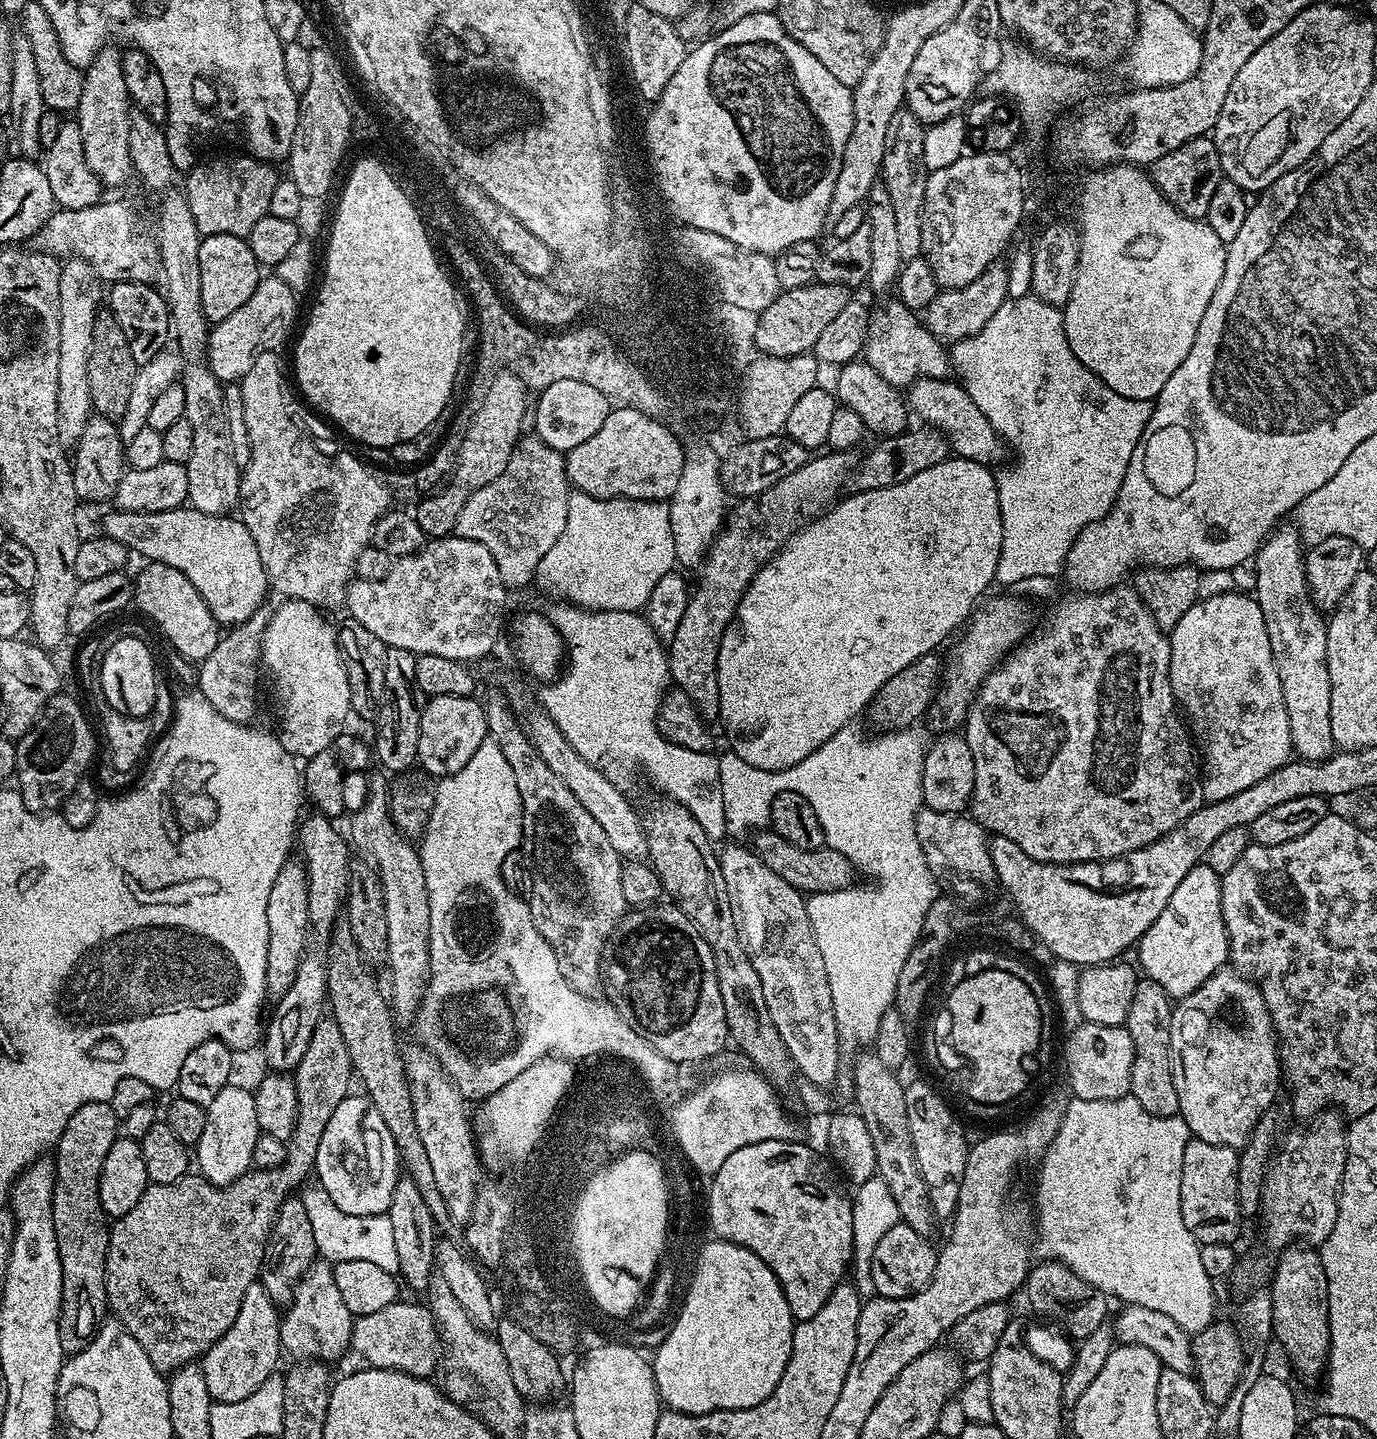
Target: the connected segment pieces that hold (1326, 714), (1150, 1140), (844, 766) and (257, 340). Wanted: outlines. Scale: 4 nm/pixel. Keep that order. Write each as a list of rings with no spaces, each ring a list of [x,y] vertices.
[[[1292,526],[1284,527],[1277,527],[1254,557],[1254,598],[1262,610],[1274,666],[1282,682],[1293,753],[1301,760],[1327,760],[1336,748],[1334,734],[1330,734],[1330,670],[1326,666],[1328,626],[1308,589],[1304,569],[1306,552],[1299,531]]]
[[[1130,1094],[1117,1100],[1077,1100],[1072,1098],[1069,1101],[1064,1109],[1060,1129],[1054,1134],[1054,1142],[1050,1142],[1050,1146],[1038,1161],[1040,1169],[1036,1172],[1034,1240],[1038,1245],[1038,1252],[1040,1248],[1039,1255],[1045,1260],[1057,1260],[1060,1264],[1065,1264],[1067,1268],[1074,1270],[1074,1274],[1078,1274],[1078,1278],[1082,1278],[1082,1282],[1090,1282],[1090,1286],[1094,1286],[1105,1296],[1109,1298],[1117,1296],[1118,1299],[1124,1300],[1120,1302],[1125,1305],[1137,1304],[1138,1306],[1146,1306],[1150,1310],[1158,1310],[1162,1314],[1174,1318],[1174,1322],[1178,1322],[1178,1326],[1182,1326],[1182,1330],[1186,1330],[1189,1334],[1195,1334],[1192,1336],[1192,1353],[1196,1359],[1195,1375],[1198,1377],[1199,1386],[1204,1391],[1204,1397],[1208,1399],[1209,1404],[1213,1406],[1224,1404],[1226,1398],[1234,1390],[1234,1386],[1240,1381],[1240,1372],[1246,1363],[1246,1349],[1239,1331],[1231,1323],[1229,1323],[1230,1325],[1212,1324],[1212,1319],[1216,1316],[1216,1292],[1212,1289],[1215,1288],[1214,1281],[1208,1277],[1206,1269],[1202,1267],[1201,1244],[1194,1238],[1194,1234],[1190,1234],[1190,1230],[1186,1230],[1186,1222],[1182,1222],[1182,1202],[1180,1201],[1182,1157],[1186,1155],[1186,1146],[1190,1139],[1186,1122],[1178,1114],[1166,1118],[1146,1114],[1146,1110],[1142,1110],[1142,1102],[1138,1102]]]
[[[849,726],[838,730],[838,734],[834,734],[834,738],[830,738],[826,742],[822,742],[822,746],[818,746],[818,750],[814,750],[814,754],[802,758],[800,765],[792,769],[791,782],[796,787],[796,791],[802,794],[802,798],[806,798],[806,802],[810,802],[814,814],[818,814],[818,822],[822,822],[825,845],[838,850],[838,854],[846,854],[846,858],[859,875],[861,872],[862,875],[869,876],[872,879],[872,884],[858,885],[859,883],[857,883],[855,886],[849,886],[842,890],[819,893],[815,897],[816,908],[814,904],[808,910],[810,926],[814,930],[818,950],[822,950],[822,962],[826,962],[826,978],[830,978],[832,1004],[844,1004],[844,1020],[860,1020],[860,1046],[868,1046],[875,1041],[878,1034],[878,1022],[882,1018],[882,1014],[893,1007],[896,998],[896,987],[898,986],[898,974],[902,971],[902,962],[906,962],[906,954],[910,954],[910,950],[919,938],[922,926],[926,922],[926,914],[932,903],[938,898],[938,892],[936,892],[936,879],[938,879],[938,876],[926,862],[926,858],[922,854],[922,846],[918,846],[918,834],[916,833],[916,815],[920,813],[924,803],[922,776],[926,741],[924,742],[923,738],[915,732],[917,729],[912,726],[901,728],[895,732],[872,734],[876,736],[864,736],[863,730],[856,727]]]
[[[274,274],[261,279],[244,305],[238,306],[228,318],[213,325],[208,335],[206,360],[214,375],[223,383],[242,380],[254,364],[254,359],[264,352],[275,351],[289,332],[296,316],[297,293]]]

